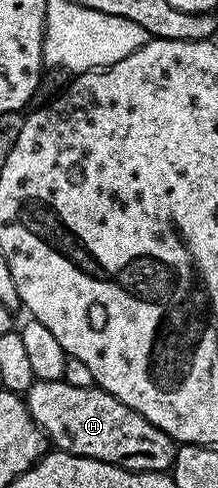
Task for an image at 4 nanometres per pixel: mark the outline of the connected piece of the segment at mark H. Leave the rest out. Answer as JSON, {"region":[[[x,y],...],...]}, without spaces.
{"region":[[[34,381],[24,395],[24,401],[32,420],[46,433],[47,439],[57,449],[65,450],[67,454],[79,454],[92,460],[110,462],[114,466],[123,466],[125,470],[140,470],[143,472],[166,472],[173,467],[176,443],[168,436],[168,432],[160,432],[156,424],[144,420],[140,412],[128,408],[116,396],[112,396],[97,385],[88,388],[76,388],[76,384],[60,382]]]}

